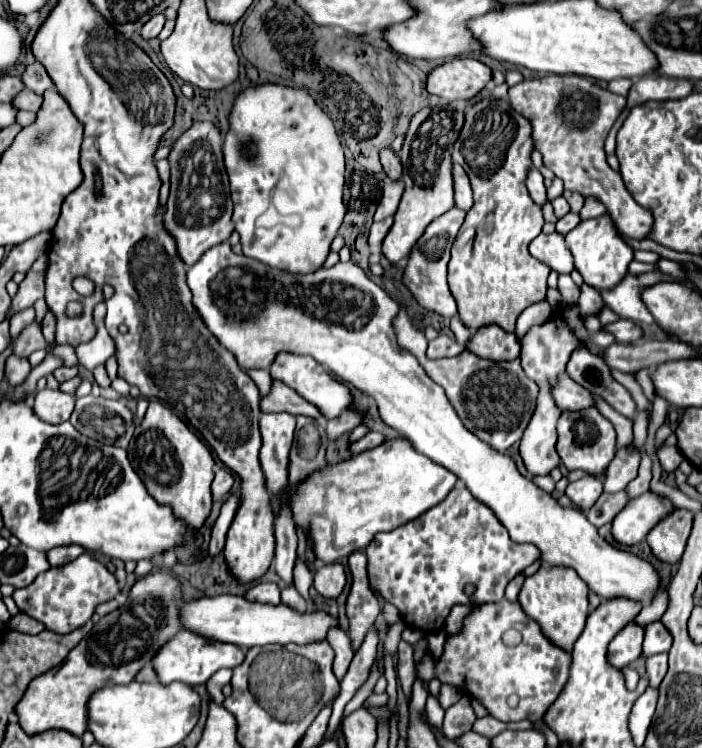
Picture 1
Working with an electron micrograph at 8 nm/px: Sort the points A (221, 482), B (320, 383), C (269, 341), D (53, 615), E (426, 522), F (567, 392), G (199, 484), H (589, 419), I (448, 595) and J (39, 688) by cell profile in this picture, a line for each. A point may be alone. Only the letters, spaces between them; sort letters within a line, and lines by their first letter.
A
B
C
D
E I
F
G
H
J

